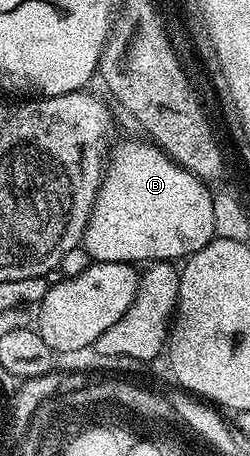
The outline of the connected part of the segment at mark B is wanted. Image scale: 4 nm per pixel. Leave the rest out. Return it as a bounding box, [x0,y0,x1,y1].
[81,138,216,264]

